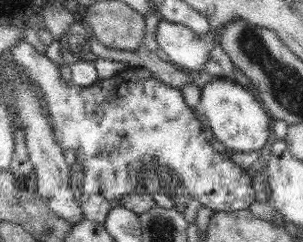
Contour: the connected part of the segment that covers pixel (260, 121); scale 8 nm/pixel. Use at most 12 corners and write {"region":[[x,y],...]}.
{"region":[[205,78],[200,105],[232,152],[261,151],[270,118],[252,90]]}

